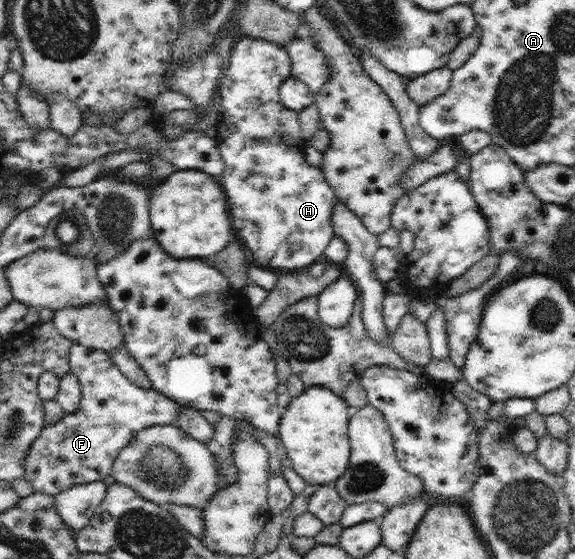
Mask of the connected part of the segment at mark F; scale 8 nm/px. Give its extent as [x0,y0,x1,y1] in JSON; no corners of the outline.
[23,342,180,495]

